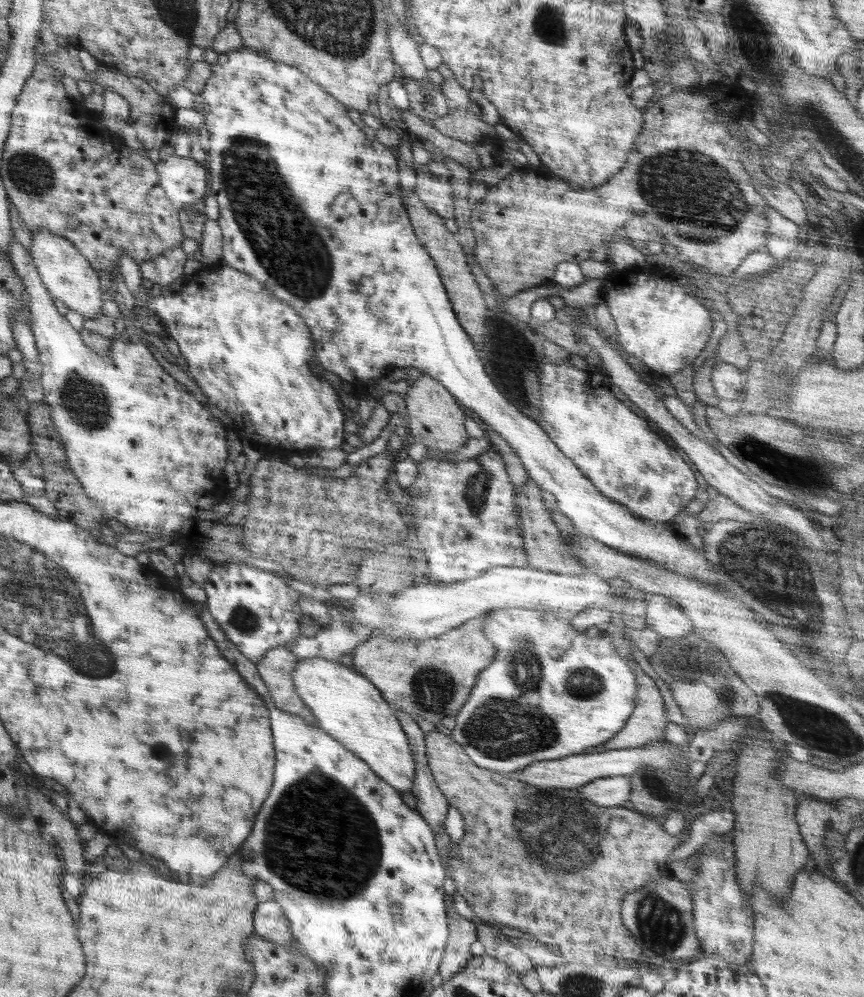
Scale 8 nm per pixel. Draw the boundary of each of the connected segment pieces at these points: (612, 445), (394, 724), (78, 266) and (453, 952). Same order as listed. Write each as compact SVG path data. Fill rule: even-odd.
M544 360L540 372L540 412L537 417L538 420L536 421L536 423L540 425L540 428L546 432L546 435L554 441L554 444L558 446L558 449L560 449L564 455L574 461L574 464L576 464L578 469L582 470L582 475L586 476L586 478L590 478L590 480L594 482L594 486L596 486L602 494L606 494L606 496L610 496L610 498L622 502L624 506L628 506L628 508L632 510L632 513L638 512L638 517L644 519L644 521L650 521L650 523L662 525L662 527L673 528L673 520L676 515L686 508L690 501L694 500L697 486L694 472L690 469L690 466L684 461L684 459L680 457L680 454L675 447L666 444L657 433L650 429L648 422L644 418L635 414L630 408L626 407L622 401L614 397L613 392L609 388L609 383L606 377L600 372L600 370L593 368L585 368L583 370L578 369L576 366L570 364L569 360L566 360L566 362L560 362L560 364L554 364Z
M324 658L298 660L292 680L296 693L310 708L320 729L361 758L398 792L412 792L416 761L408 735L398 723L390 703L370 680L341 662Z
M38 230L32 234L33 244L29 254L41 273L42 283L54 299L61 300L69 309L76 310L87 321L94 321L102 314L104 306L100 272L89 263L87 257L82 256L72 241L46 230Z
M447 906L446 912L449 934L437 972L443 981L452 978L454 973L466 966L466 962L473 957L470 946L477 940L475 921L467 920L454 907Z

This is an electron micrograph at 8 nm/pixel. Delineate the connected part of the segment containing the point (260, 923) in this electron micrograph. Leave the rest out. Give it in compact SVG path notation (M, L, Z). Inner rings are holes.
M262 901L257 904L254 910L254 932L258 937L284 948L295 944L290 933L290 923L278 901Z

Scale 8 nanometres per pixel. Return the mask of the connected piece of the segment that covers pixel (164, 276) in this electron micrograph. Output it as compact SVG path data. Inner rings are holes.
M181 245L164 252L162 256L140 262L140 273L142 278L151 280L153 284L164 286L167 291L169 285L183 274L184 264L187 260Z

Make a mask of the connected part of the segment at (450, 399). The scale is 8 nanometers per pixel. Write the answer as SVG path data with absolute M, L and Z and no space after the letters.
M422 374L408 387L404 402L408 410L408 431L414 442L426 444L429 454L448 454L450 457L454 452L460 450L469 439L464 426L466 420L465 409L457 402L454 395L450 394L443 385L430 375Z

